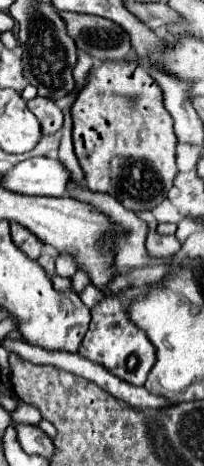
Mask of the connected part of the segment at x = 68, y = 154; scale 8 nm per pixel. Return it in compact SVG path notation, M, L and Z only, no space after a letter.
M71 101L69 105L63 109L64 123L63 123L63 135L60 141L60 147L58 152L59 160L69 169L72 173L72 179L81 184L84 179L84 173L79 165L78 159L75 155L72 140L72 118L70 114Z

